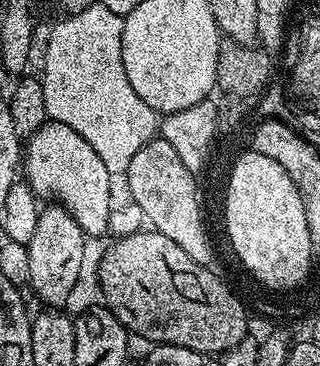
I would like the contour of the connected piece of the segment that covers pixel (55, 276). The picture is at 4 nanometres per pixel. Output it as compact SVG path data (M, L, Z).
M60 205L42 206L38 213L38 224L28 244L30 257L30 277L28 286L45 302L45 305L61 303L73 291L81 266L85 263L85 243L87 236L81 230L75 217Z

